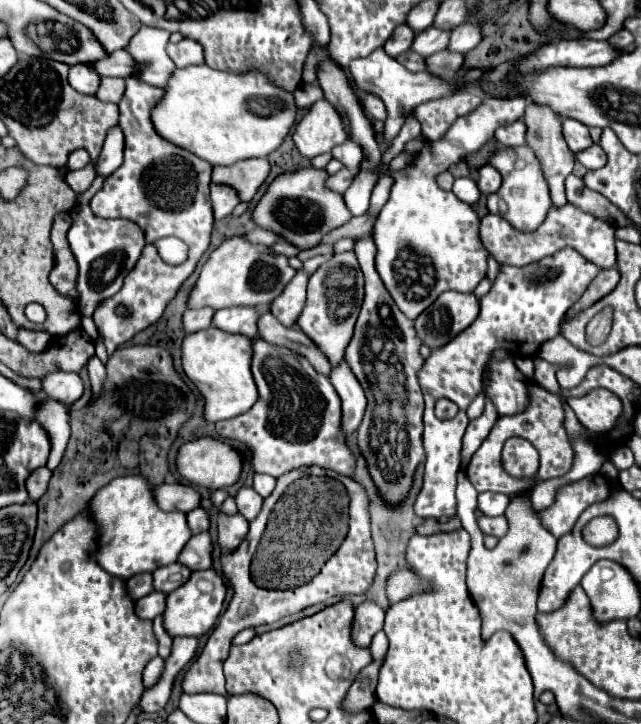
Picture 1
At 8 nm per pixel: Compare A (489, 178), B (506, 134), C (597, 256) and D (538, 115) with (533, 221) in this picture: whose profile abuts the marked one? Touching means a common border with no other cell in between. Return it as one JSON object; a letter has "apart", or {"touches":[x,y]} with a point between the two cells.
{"A":{"touches":[498,173]},"B":{"touches":[512,146]},"C":{"touches":[518,230]},"D":{"touches":[542,173]}}

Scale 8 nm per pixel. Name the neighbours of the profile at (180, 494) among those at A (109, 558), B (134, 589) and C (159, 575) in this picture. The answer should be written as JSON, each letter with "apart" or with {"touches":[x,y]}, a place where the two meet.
{"A":{"touches":[163,509]},"B":"apart","C":"apart"}

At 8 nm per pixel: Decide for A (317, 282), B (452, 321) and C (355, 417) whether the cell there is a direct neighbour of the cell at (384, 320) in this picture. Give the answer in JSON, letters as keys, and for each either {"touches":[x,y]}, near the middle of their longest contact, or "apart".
{"A":{"touches":[361,303]},"B":{"touches":[415,333]},"C":{"touches":[362,389]}}

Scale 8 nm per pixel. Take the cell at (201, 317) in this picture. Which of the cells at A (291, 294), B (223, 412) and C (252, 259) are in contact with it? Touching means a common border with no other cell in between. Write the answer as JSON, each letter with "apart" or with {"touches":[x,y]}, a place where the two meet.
{"A":"apart","B":{"touches":[198,331]},"C":{"touches":[200,308]}}

